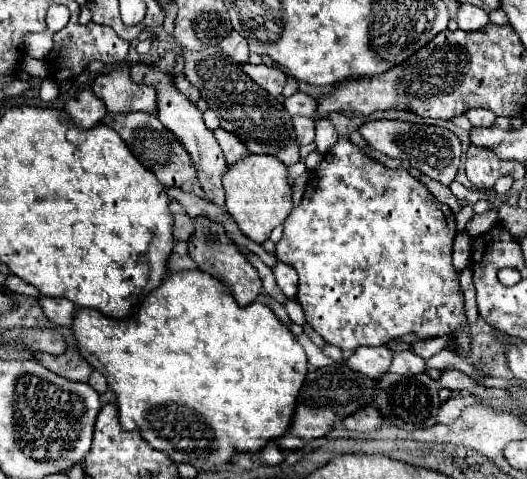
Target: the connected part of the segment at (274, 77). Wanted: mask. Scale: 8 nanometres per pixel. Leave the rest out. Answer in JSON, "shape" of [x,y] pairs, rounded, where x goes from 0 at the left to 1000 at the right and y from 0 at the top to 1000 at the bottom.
{"shape":[[[457,134],[457,146],[480,167],[488,171],[495,184],[503,184],[514,200],[529,200],[537,192],[541,180],[541,154],[529,142],[510,142],[510,138],[484,138],[484,134]]]}

